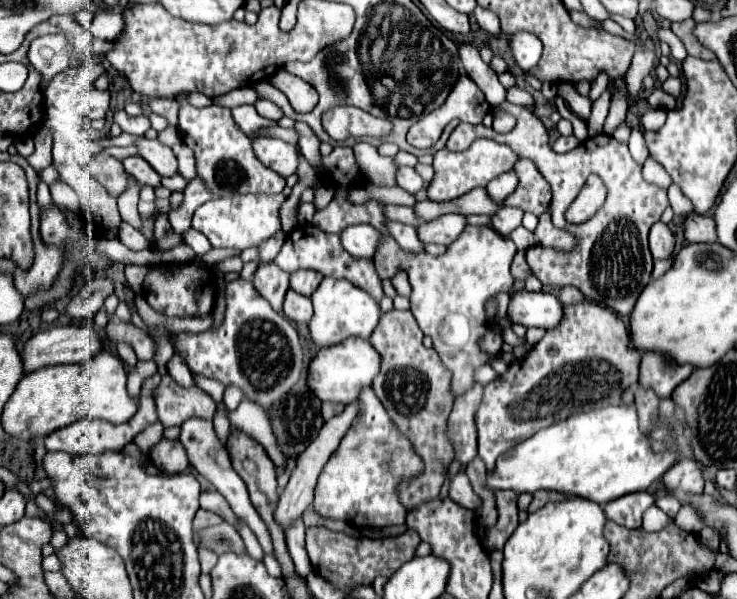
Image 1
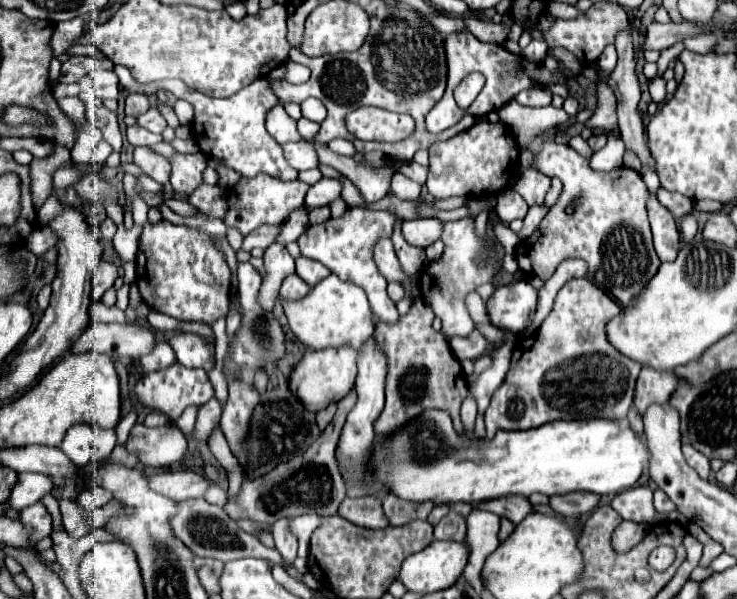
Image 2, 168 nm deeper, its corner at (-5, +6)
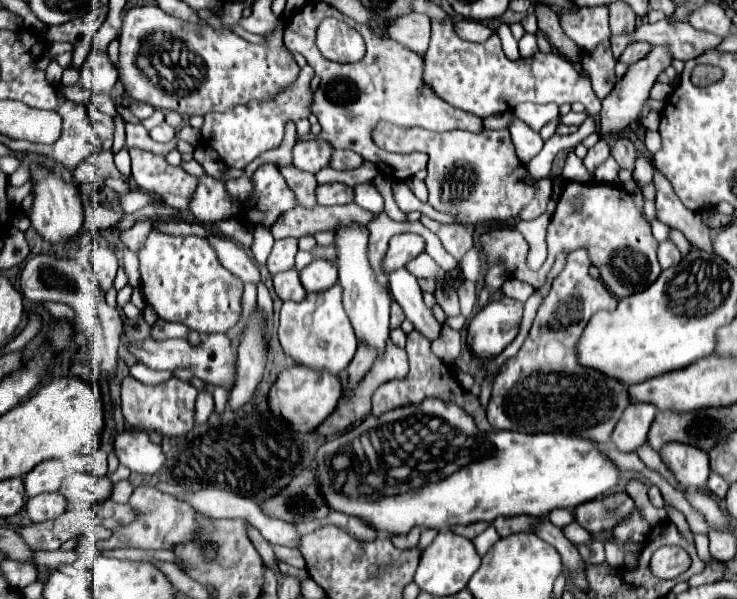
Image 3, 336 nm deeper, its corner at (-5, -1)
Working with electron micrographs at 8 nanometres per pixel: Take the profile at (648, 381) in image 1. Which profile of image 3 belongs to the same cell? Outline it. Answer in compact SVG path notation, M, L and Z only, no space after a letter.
M631 404L623 412L619 424L611 434L611 444L621 452L635 452L645 444L649 426L655 418L655 406L651 404Z

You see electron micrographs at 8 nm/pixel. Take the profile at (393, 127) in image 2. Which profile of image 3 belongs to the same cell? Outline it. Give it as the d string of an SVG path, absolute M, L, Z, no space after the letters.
M381 122L373 130L373 142L387 152L425 152L429 156L425 178L429 190L427 202L435 210L455 216L459 224L515 218L531 200L535 184L539 182L517 158L509 130L483 130L479 134L467 130L431 132Z

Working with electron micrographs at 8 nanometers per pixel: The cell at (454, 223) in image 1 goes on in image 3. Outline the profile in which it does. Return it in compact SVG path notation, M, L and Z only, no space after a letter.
M399 234L389 242L389 250L383 260L383 272L393 272L405 266L409 260L425 250L425 242L417 234Z

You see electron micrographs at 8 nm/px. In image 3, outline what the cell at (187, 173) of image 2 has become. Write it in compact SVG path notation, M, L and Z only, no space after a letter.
M203 176L199 178L199 186L191 198L191 212L199 222L215 224L235 218L239 214L239 202L229 196L225 182Z

